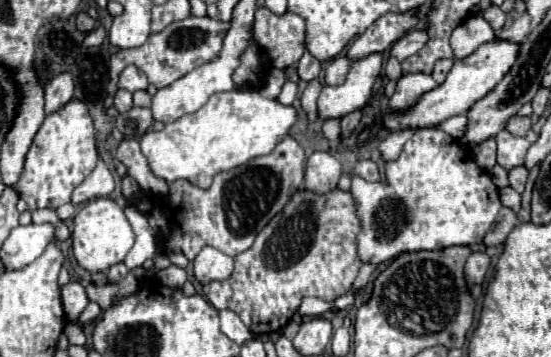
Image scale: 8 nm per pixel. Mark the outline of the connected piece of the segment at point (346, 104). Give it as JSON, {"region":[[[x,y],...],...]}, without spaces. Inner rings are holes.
{"region":[[[371,53],[363,59],[355,59],[351,63],[349,75],[343,85],[337,87],[323,87],[317,99],[319,115],[329,117],[343,117],[355,109],[365,107],[371,97],[371,87],[375,77],[383,69],[383,55]]]}

